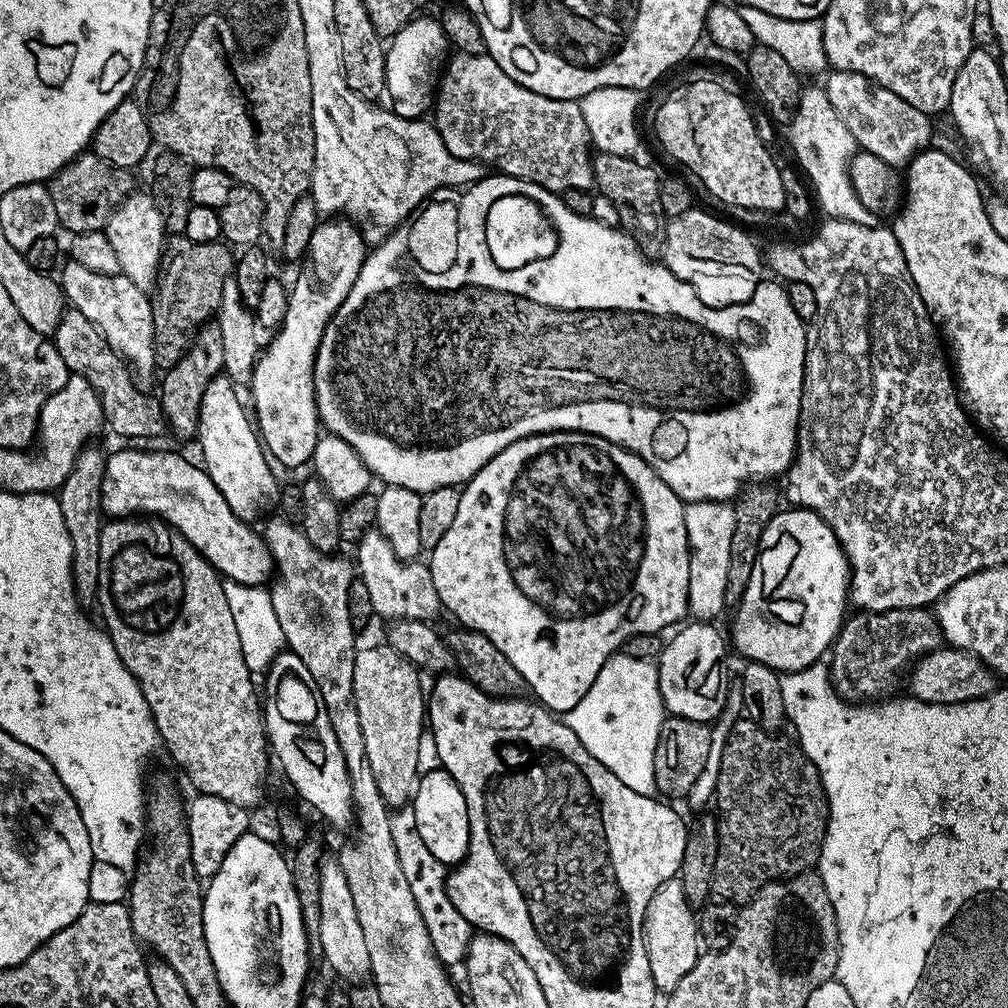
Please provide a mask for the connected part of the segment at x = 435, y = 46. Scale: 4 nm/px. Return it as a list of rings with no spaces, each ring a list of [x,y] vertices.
[[[420,14],[409,20],[408,25],[391,37],[386,58],[386,96],[392,99],[391,111],[407,120],[421,119],[433,107],[437,85],[441,78],[450,45],[439,19]]]

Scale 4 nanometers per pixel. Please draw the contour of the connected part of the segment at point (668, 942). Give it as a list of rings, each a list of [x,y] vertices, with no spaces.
[[[673,878],[662,882],[650,898],[650,906],[646,906],[644,915],[644,945],[646,954],[650,958],[650,974],[654,978],[654,986],[657,993],[667,994],[673,992],[694,970],[698,958],[702,954],[702,945],[700,942],[700,931],[696,929],[697,913],[694,906],[686,898],[682,890],[682,882],[678,878]]]

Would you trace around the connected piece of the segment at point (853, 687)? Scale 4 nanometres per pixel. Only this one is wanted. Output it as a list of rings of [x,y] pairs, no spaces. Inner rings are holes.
[[[927,607],[899,608],[898,610],[886,610],[885,612],[857,611],[849,615],[840,626],[840,632],[830,649],[830,675],[832,687],[839,696],[848,702],[876,702],[881,698],[893,695],[896,687],[901,687],[902,677],[911,669],[912,665],[925,656],[927,652],[941,647],[940,623],[935,615]]]

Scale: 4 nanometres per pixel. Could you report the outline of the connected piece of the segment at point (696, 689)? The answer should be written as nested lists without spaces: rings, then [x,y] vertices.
[[[687,624],[676,630],[681,632],[673,631],[672,641],[669,644],[667,641],[660,649],[658,671],[662,702],[673,716],[712,722],[724,709],[726,699],[726,687],[724,688],[726,640],[725,637],[724,640],[720,637],[719,630],[712,624]]]

